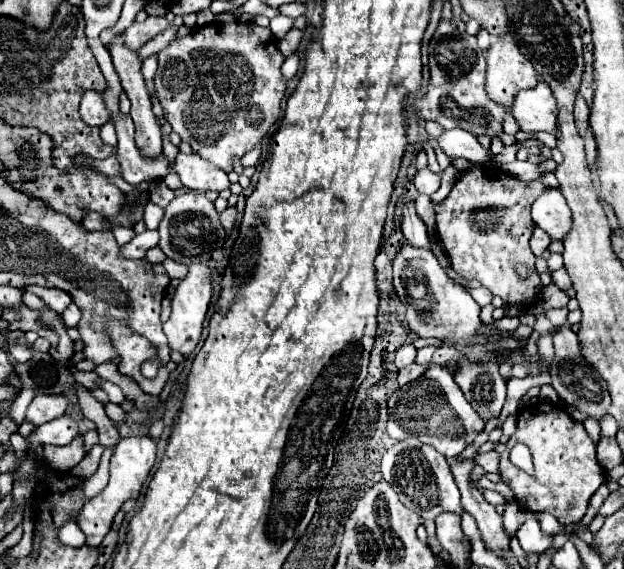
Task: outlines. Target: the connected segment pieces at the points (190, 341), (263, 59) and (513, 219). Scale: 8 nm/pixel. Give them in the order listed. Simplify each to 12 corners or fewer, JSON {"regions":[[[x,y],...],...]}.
{"regions":[[[190,265],[164,323],[168,347],[192,353],[212,299],[208,265]],[[206,25],[158,53],[164,119],[230,173],[278,121],[270,27]],[[462,171],[434,205],[452,269],[532,307],[530,207],[548,185]]]}

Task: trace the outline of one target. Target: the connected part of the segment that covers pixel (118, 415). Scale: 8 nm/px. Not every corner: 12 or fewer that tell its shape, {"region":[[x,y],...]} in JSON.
{"region":[[108,402],[105,411],[115,421],[125,422],[128,413]]}

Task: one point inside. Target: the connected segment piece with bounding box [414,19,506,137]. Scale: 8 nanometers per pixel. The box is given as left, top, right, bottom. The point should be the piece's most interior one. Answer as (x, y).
(456, 97)

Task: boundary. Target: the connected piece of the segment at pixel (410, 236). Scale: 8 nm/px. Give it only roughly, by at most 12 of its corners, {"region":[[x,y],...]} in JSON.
{"region":[[404,201],[400,229],[414,247],[430,247],[414,201]]}

